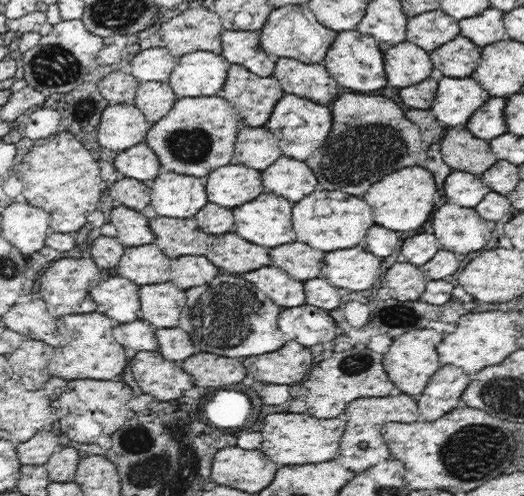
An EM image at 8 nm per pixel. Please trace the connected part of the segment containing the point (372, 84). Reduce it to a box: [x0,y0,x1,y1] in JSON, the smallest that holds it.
[324,29,387,92]

